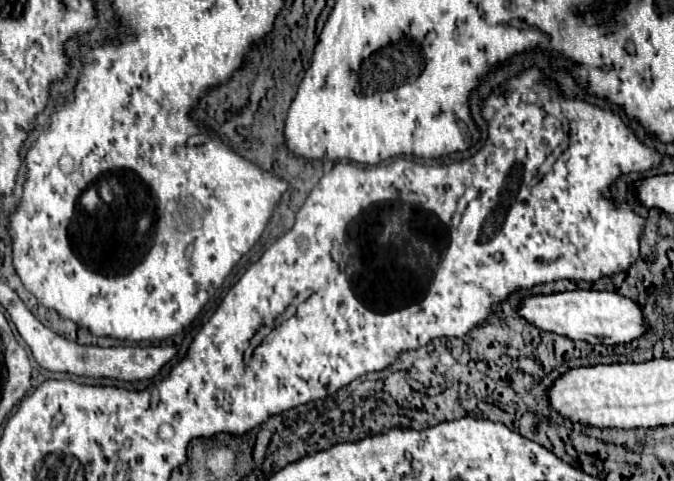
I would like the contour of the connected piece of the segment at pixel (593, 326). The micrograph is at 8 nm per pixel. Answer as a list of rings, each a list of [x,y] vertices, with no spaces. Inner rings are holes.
[[[574,289],[550,295],[530,295],[520,301],[518,315],[542,331],[566,335],[570,339],[582,339],[588,343],[604,343],[604,345],[630,343],[632,339],[644,333],[640,307],[632,299],[620,297],[618,293],[610,291]]]

